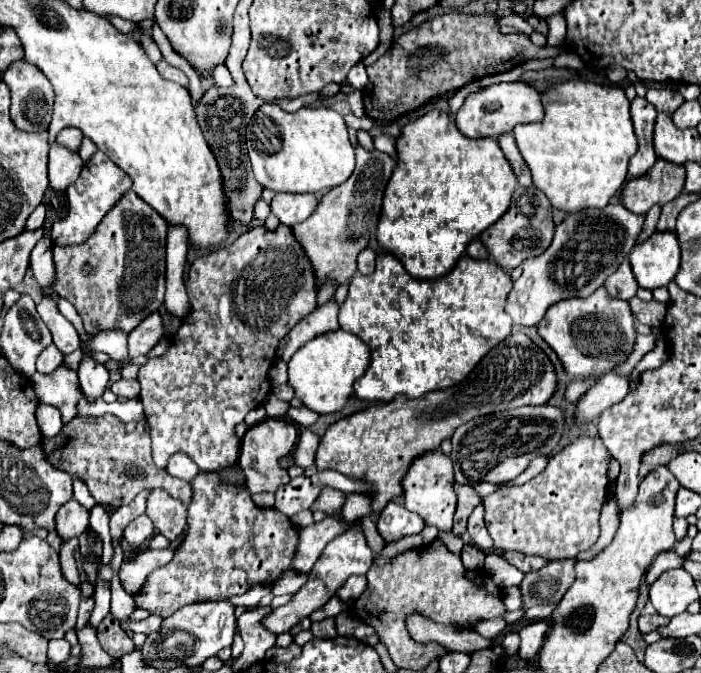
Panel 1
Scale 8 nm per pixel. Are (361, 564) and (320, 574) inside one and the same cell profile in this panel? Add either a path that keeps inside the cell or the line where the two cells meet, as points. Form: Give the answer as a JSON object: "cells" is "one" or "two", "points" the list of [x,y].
{"cells":"one","points":[[330,565]]}

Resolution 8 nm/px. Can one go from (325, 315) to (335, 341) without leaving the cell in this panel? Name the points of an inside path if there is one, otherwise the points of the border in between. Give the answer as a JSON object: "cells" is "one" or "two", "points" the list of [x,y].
{"cells":"two","points":[[288,363],[290,358],[310,340],[314,340],[314,338],[322,334],[328,334],[328,332],[337,332],[340,329]]}

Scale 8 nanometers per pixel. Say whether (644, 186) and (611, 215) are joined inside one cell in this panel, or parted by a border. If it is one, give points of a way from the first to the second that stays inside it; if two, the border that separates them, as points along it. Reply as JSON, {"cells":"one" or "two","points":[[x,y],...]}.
{"cells":"two","points":[[617,200],[619,200],[628,210],[630,210],[630,212],[633,212],[637,215],[645,215]]}

